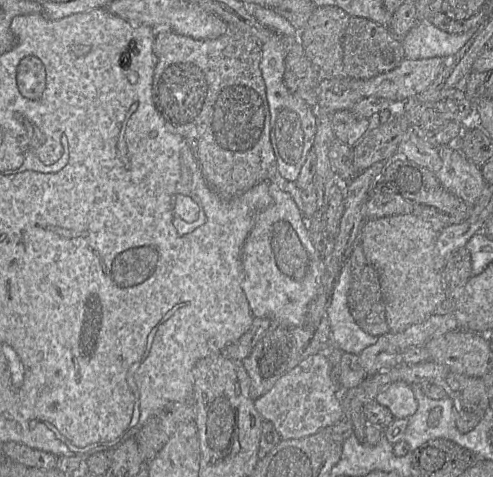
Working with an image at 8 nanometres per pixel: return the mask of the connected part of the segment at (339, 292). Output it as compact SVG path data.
M350 258L343 265L335 282L327 313L333 336L333 346L343 352L355 355L370 345L374 344L378 337L365 332L355 322L348 307L348 292L351 283Z

